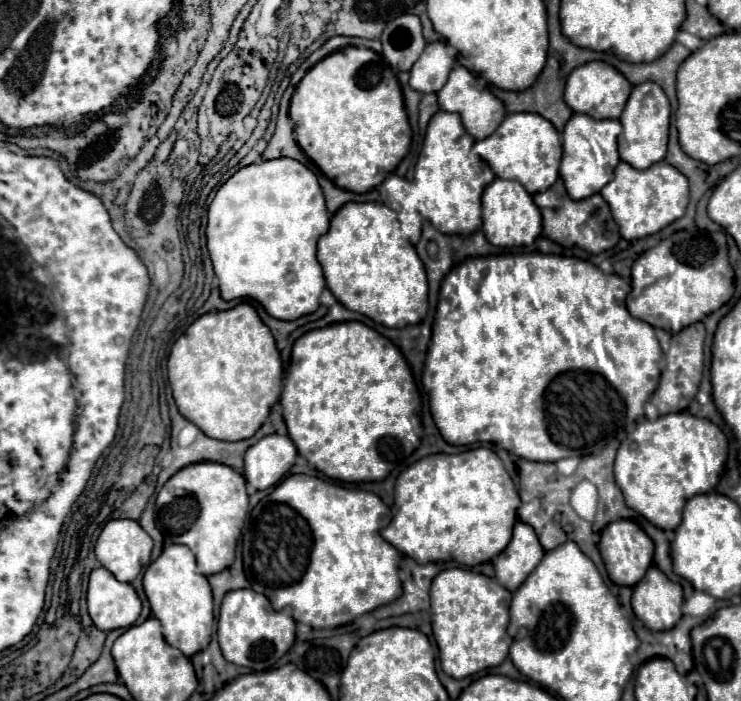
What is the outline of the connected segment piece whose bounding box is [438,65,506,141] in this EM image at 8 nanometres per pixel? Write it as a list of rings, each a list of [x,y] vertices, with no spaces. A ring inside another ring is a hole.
[[[462,65],[452,69],[452,73],[448,77],[448,83],[438,93],[438,103],[440,103],[442,111],[460,113],[464,127],[468,129],[468,133],[472,133],[472,137],[476,141],[480,137],[488,137],[488,133],[492,133],[492,129],[498,129],[500,121],[504,121],[504,117],[506,117],[504,103],[492,91],[488,91],[484,85],[480,85],[478,79]]]

